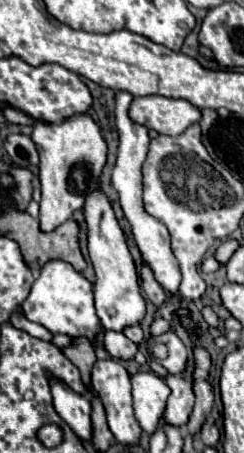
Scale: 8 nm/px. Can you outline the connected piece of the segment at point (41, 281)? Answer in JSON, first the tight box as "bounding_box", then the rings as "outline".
{"bounding_box":[21,261,99,341],"outline":[[[49,261],[41,269],[39,277],[31,287],[29,297],[21,305],[21,311],[29,321],[43,325],[51,333],[63,333],[69,337],[87,337],[91,341],[99,331],[99,319],[95,315],[93,305],[93,287],[81,273],[77,273],[65,261]]]}

